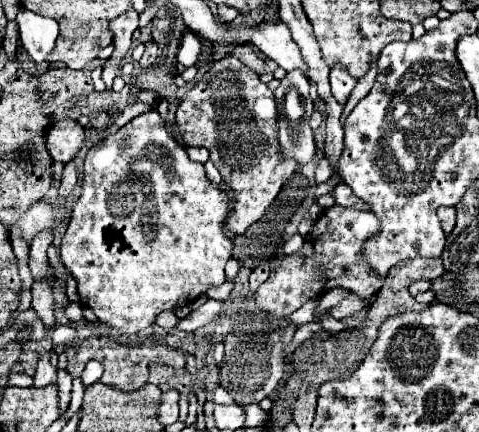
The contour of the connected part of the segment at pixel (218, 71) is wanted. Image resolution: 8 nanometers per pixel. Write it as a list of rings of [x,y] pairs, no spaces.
[[[235,56],[217,60],[197,86],[181,98],[177,108],[175,120],[185,146],[207,148],[227,190],[233,192],[233,208],[225,220],[225,228],[231,234],[243,234],[253,222],[257,222],[279,194],[283,182],[297,168],[293,158],[281,160],[277,116],[279,112],[273,92]]]

